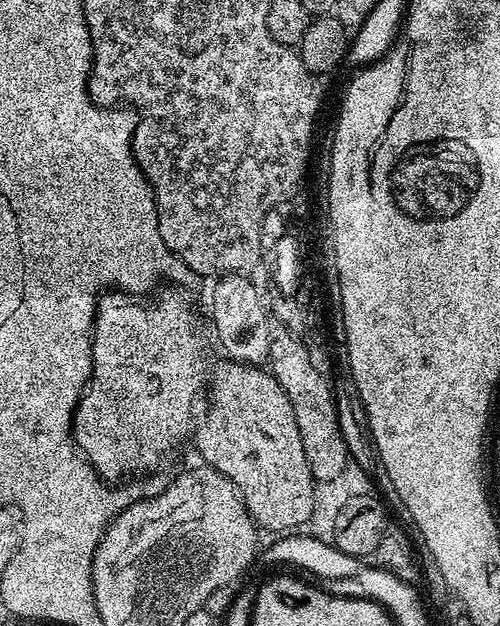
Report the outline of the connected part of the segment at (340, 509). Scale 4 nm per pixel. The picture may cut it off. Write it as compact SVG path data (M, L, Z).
M338 410L338 414L335 414L335 419L341 443L344 445L344 465L343 468L340 468L340 472L336 476L330 476L327 479L324 479L322 476L317 476L316 490L313 493L316 497L317 508L312 514L312 526L309 529L309 533L318 538L319 541L334 545L337 548L340 545L339 540L337 540L337 521L340 519L341 513L344 513L352 501L358 499L373 500L379 504L379 509L383 513L384 525L381 528L379 541L377 541L377 545L371 551L351 553L350 558L354 562L358 562L361 567L378 569L380 568L378 550L380 549L381 541L391 540L394 535L397 535L404 537L404 541L407 541L408 552L411 552L411 560L414 565L413 569L420 575L422 580L428 577L428 568L424 568L424 557L418 554L418 548L424 548L424 552L428 552L428 560L432 560L432 564L436 564L436 572L441 572L442 567L437 560L437 556L433 554L432 547L427 545L427 534L424 533L423 528L420 528L419 523L415 521L416 511L412 508L408 509L408 520L413 520L412 528L418 530L420 540L412 538L412 532L408 532L408 524L404 524L404 520L400 520L398 513L394 511L392 496L388 496L388 492L382 494L382 490L378 486L380 480L376 480L376 476L372 476L372 472L368 472L368 468L364 468L364 464L360 464L360 460L356 460L356 452L351 452L352 444L348 444L348 436L344 436L344 420L340 420L340 410Z

